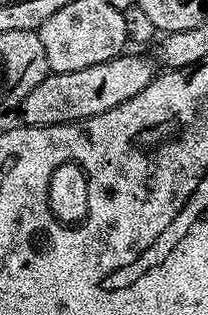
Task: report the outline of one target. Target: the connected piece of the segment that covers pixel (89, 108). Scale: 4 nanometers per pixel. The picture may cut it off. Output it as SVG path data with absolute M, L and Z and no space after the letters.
M122 54L107 62L99 62L95 66L87 66L83 70L70 72L54 72L43 78L27 98L23 98L19 109L24 123L31 128L46 128L52 124L73 124L77 120L86 120L92 116L103 114L123 102L127 98L135 98L139 90L143 90L152 82L155 69L145 56L129 56Z

